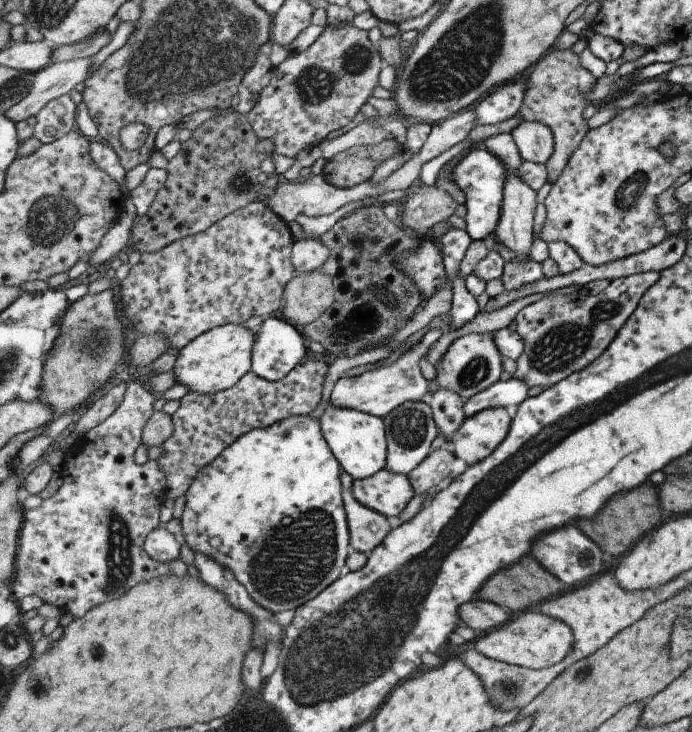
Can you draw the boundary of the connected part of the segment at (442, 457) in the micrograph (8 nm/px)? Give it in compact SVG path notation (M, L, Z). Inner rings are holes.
M441 447L433 451L413 472L408 475L414 485L416 494L426 494L431 488L449 478L455 466L455 458L451 447Z

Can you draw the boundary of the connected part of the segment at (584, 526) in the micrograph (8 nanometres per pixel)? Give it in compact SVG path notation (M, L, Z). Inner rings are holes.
M643 482L637 488L631 488L627 492L617 492L615 496L611 496L611 500L607 500L607 504L603 506L603 512L597 512L591 520L577 520L577 526L585 536L591 536L595 544L601 544L601 536L603 536L603 550L611 556L619 556L621 552L626 553L649 529L660 524L659 508L657 492ZM601 520L603 520L603 528L601 528Z

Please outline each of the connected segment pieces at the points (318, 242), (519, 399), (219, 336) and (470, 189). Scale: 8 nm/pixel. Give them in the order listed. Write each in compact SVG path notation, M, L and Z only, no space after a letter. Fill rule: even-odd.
M305 238L294 244L291 262L299 274L308 273L321 269L329 255L330 248L320 238Z
M503 378L484 391L471 397L464 406L465 418L471 418L485 409L493 407L519 406L526 401L528 386L525 381Z
M223 325L204 332L185 348L177 352L173 370L175 384L182 384L191 393L214 395L233 388L249 371L252 370L252 352L256 333L241 325Z
M482 145L473 147L473 150L463 157L451 172L449 179L465 194L464 230L472 241L484 240L488 243L495 234L502 215L507 175L506 166Z

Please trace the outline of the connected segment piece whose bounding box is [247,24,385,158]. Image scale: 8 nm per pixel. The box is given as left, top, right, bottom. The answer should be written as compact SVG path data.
M351 24L335 27L334 25L328 25L328 27L318 36L316 41L304 51L295 53L290 52L286 59L277 65L273 70L272 79L269 86L266 86L259 94L259 99L254 108L247 114L251 126L254 128L255 134L259 139L268 138L274 143L274 150L276 154L295 158L302 150L309 147L320 146L325 141L327 136L333 132L333 130L339 130L339 128L345 128L353 122L353 118L359 114L359 110L363 110L363 104L369 100L369 96L373 94L373 88L379 86L381 79L381 71L385 62L382 60L382 54L379 48L375 48L367 36L366 30L361 30Z

